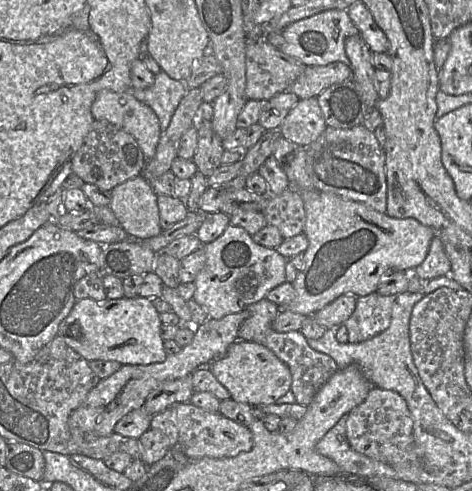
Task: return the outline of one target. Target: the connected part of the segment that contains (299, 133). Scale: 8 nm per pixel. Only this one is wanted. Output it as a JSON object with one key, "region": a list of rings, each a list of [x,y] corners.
{"region":[[[317,98],[301,99],[280,126],[280,134],[303,147],[315,142],[327,125]]]}

